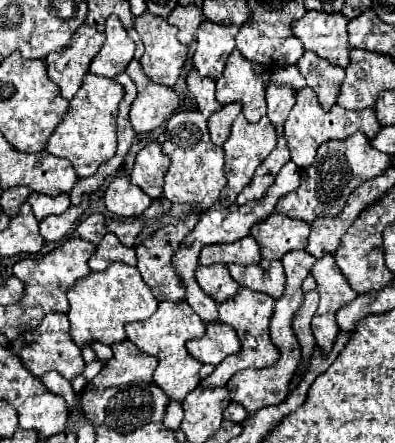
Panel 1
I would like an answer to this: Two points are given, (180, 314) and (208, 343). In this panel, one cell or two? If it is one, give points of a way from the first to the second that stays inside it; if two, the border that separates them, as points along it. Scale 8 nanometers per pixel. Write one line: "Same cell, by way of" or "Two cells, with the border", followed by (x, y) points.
Two cells, with the border (202, 364), (202, 362), (194, 359), (188, 353), (186, 343), (204, 334), (205, 323)

